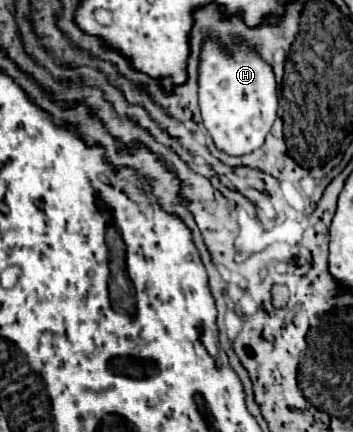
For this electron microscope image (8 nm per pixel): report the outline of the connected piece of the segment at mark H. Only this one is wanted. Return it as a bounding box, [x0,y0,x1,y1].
[198,36,278,156]

